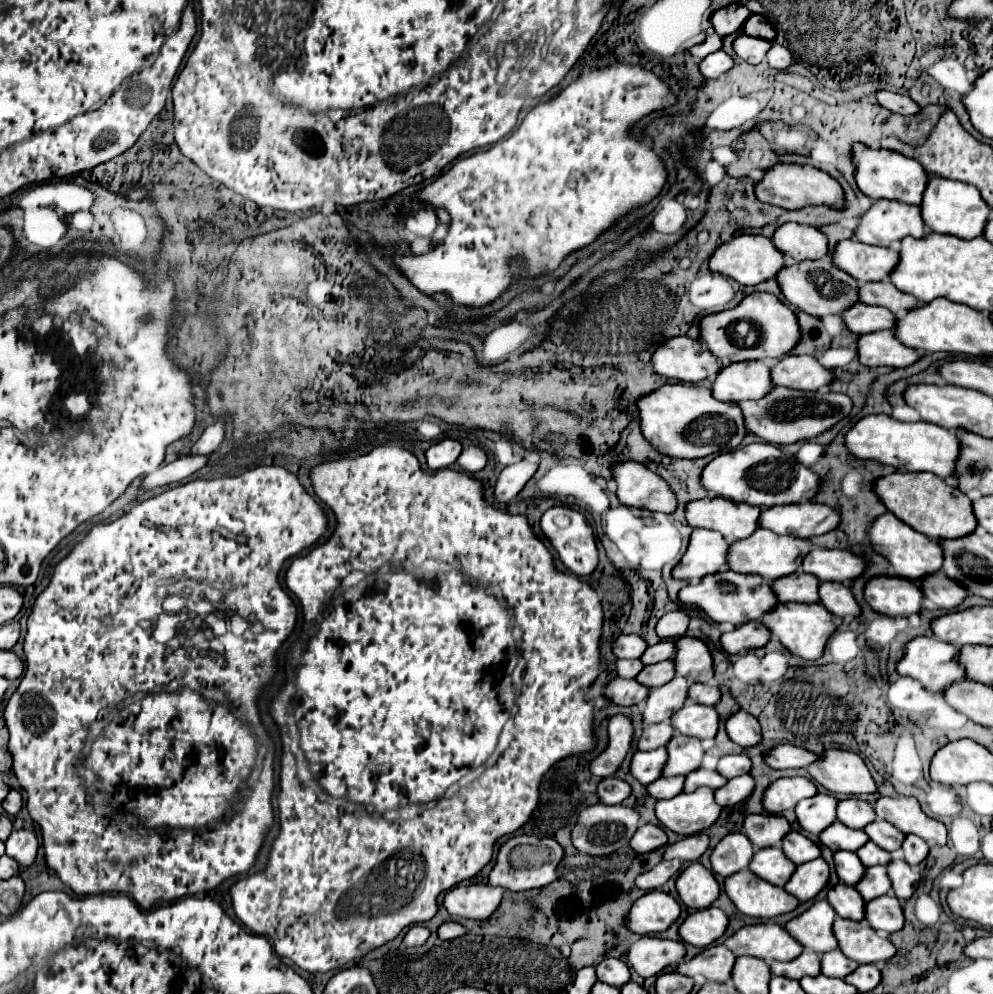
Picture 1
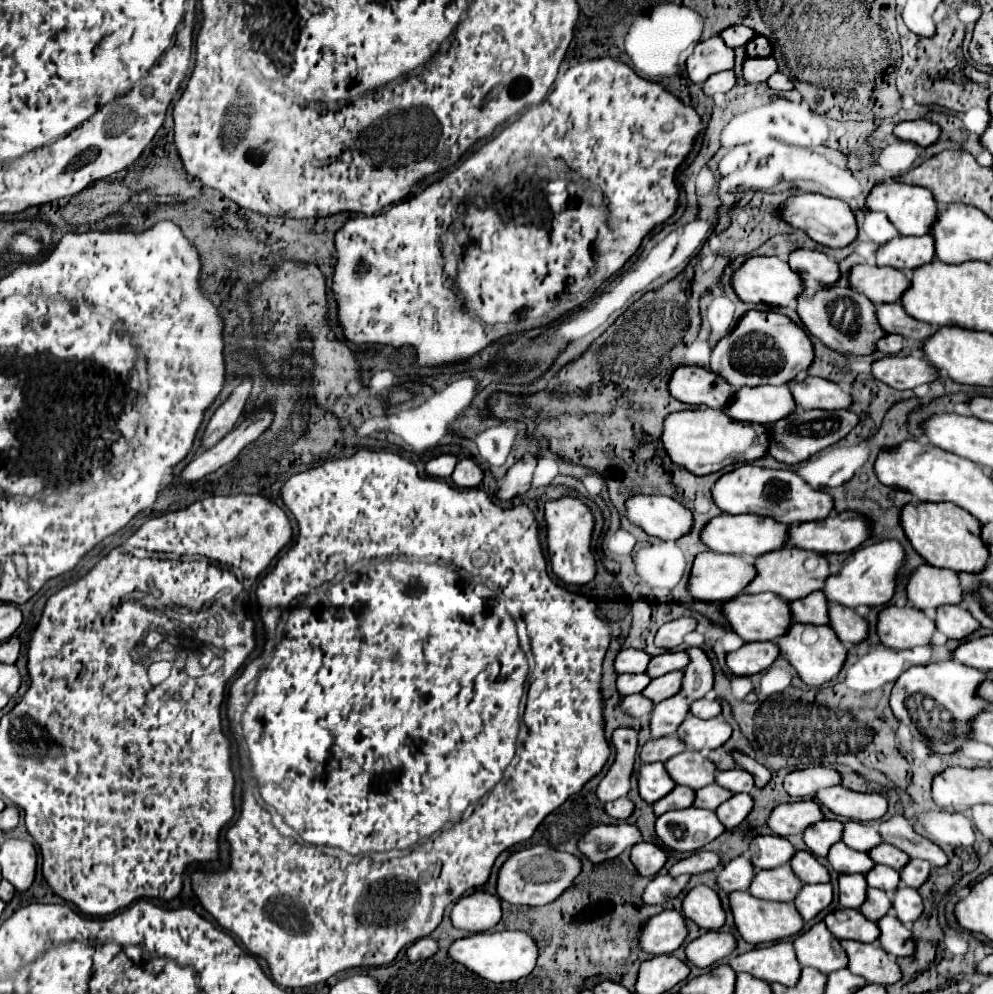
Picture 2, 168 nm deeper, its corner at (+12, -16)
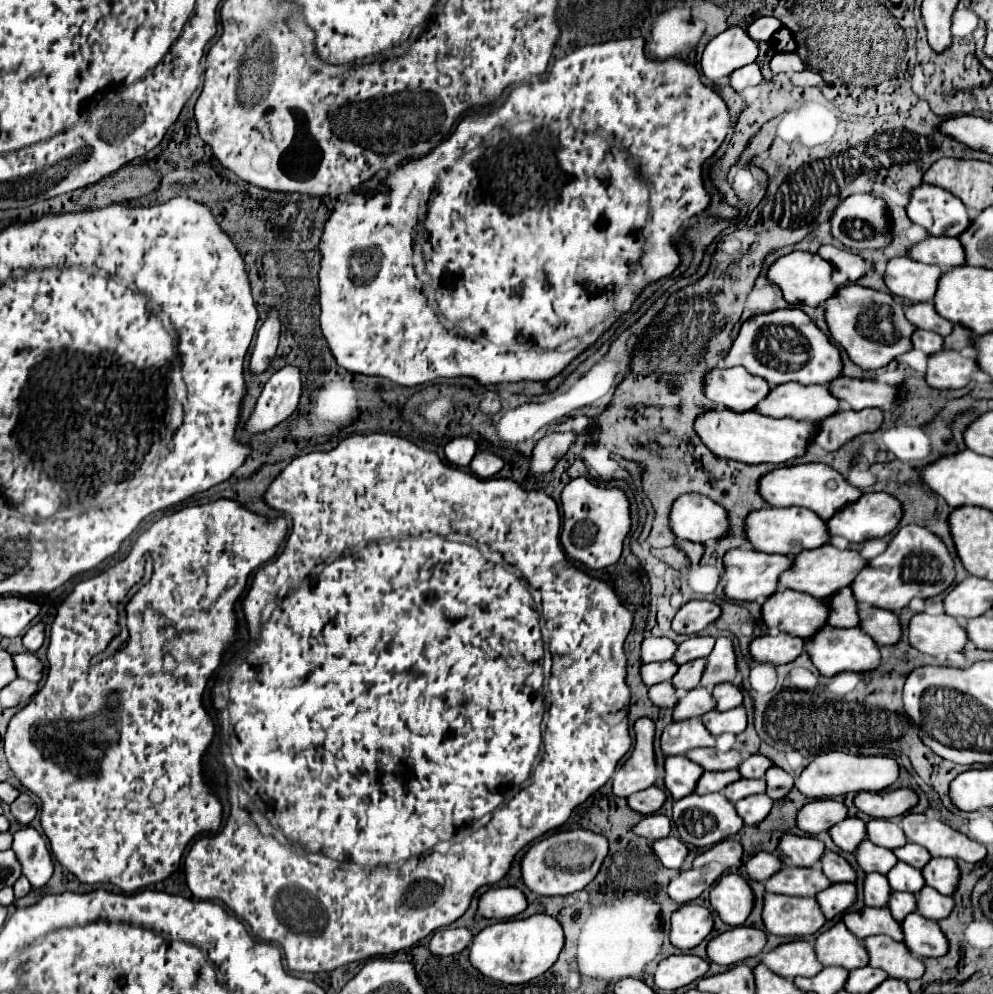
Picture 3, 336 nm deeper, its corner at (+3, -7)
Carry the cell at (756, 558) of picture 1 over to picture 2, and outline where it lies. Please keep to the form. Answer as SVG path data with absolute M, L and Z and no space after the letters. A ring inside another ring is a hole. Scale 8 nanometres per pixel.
M784 548L778 552L768 552L760 558L756 558L756 570L758 576L746 586L746 594L760 594L760 592L774 592L780 598L794 602L800 600L814 590L822 590L824 580L832 574L830 562L826 560L824 554L810 552L810 550L800 550L800 548Z

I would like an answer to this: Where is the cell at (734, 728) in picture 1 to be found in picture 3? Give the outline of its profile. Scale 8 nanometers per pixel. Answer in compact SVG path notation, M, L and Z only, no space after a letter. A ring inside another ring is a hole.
M773 765L767 769L765 773L765 781L767 781L767 795L771 799L781 799L789 793L789 789L793 787L793 777L791 773L787 773L785 769Z

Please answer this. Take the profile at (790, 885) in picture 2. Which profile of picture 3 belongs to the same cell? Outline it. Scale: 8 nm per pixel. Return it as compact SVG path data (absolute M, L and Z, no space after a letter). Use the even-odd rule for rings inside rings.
M819 865L813 867L781 867L765 881L765 891L797 897L815 897L829 887L829 879L821 873Z

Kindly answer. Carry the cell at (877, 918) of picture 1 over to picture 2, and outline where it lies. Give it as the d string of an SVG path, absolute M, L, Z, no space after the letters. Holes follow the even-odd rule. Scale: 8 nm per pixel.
M886 914L882 920L878 920L878 928L880 928L880 946L896 956L912 956L916 950L916 942L912 940L912 932L900 924L900 920L896 920L894 914Z

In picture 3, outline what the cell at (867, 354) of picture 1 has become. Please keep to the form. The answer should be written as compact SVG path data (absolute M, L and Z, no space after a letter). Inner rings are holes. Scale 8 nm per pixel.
M937 351L927 357L925 381L935 389L961 389L971 381L971 373L977 369L973 359L963 357L959 351Z

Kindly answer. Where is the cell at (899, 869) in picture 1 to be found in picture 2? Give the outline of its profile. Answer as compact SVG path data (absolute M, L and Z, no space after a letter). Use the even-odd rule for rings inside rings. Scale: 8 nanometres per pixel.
M900 884L898 890L892 894L892 904L894 904L894 914L908 928L912 928L912 924L920 918L924 910L924 902L920 894L904 884Z

